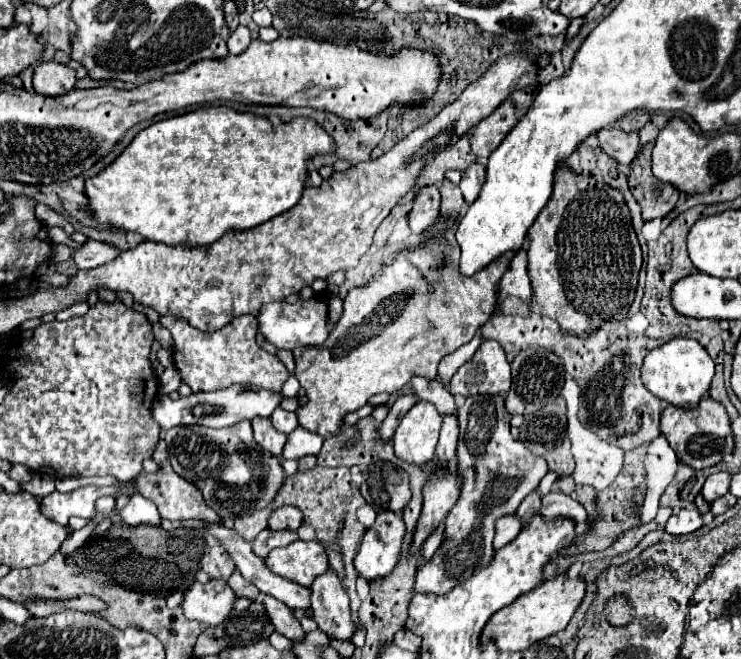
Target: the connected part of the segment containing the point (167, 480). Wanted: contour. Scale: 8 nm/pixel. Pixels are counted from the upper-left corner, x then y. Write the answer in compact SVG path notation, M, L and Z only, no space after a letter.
M164 461L156 473L144 473L142 471L136 477L136 491L142 497L156 503L158 513L160 513L162 519L168 519L168 521L198 519L198 521L204 521L204 523L220 523L218 513L212 513L212 509L208 509L208 505L204 503L204 497L202 497L200 489L196 489L196 485L190 485L184 477L176 475L170 461Z

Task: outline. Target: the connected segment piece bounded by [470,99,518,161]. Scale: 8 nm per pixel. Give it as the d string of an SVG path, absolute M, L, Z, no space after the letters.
M506 99L494 113L490 113L486 119L482 119L474 127L474 135L470 137L472 153L480 161L486 161L516 123L518 123L516 109L514 109L512 101Z

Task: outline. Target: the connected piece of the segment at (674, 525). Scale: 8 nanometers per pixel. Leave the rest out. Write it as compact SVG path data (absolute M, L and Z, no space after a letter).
M680 509L678 513L674 513L668 523L666 523L666 533L670 535L686 535L686 533L694 533L702 527L702 515L698 513L698 509Z

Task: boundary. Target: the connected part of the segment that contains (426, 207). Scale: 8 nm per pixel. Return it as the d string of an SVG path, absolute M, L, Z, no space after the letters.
M426 185L414 195L414 205L408 213L408 225L412 233L426 231L440 215L440 193L436 185Z

